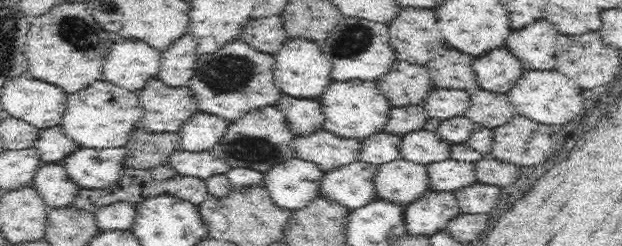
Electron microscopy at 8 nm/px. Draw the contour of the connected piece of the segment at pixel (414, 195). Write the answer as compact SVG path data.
M404 159L379 165L374 184L379 199L407 206L432 190L427 165Z

